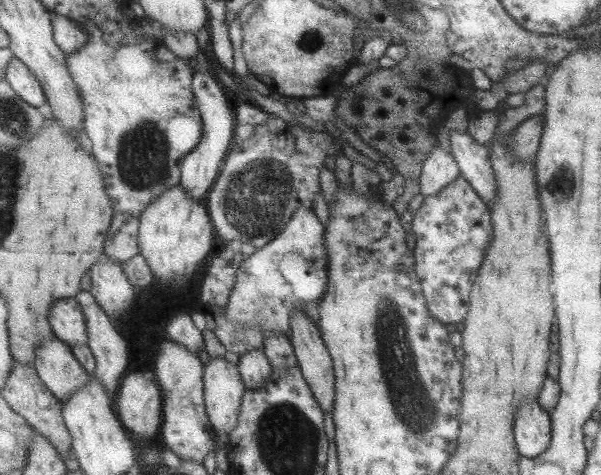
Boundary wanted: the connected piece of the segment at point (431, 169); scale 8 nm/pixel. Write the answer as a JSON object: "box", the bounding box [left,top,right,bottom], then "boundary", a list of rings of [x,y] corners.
{"box":[420,146,460,197],"boundary":[[[436,146],[424,162],[420,176],[420,193],[427,197],[442,191],[445,185],[451,184],[459,175],[460,168],[452,153]]]}

